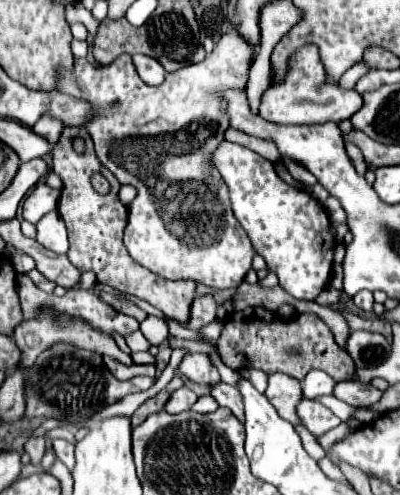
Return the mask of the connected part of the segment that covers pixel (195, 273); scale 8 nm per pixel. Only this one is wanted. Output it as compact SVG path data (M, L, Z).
M232 29L222 35L204 61L168 73L160 87L150 87L138 77L128 53L122 53L106 67L94 67L86 59L74 59L72 69L58 69L56 91L86 99L96 111L84 127L94 141L100 163L114 173L120 185L132 185L138 191L134 203L128 205L130 215L124 231L124 245L142 267L160 277L192 279L214 289L230 289L238 287L252 267L256 251L244 229L236 223L228 201L228 189L212 165L212 151L228 129L228 119L222 113L222 107L218 107L220 99L216 97L216 91L230 87L244 89L252 61L254 53L248 51L248 43Z

